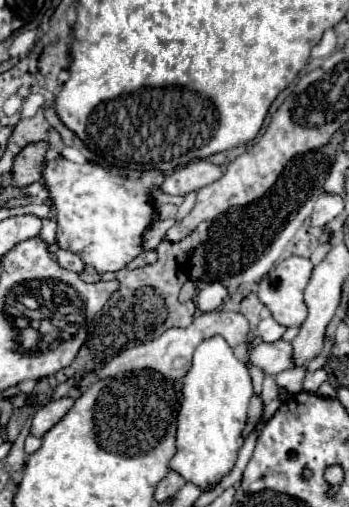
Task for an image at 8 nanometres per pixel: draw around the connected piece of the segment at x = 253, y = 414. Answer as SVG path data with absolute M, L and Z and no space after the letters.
M252 397L250 399L250 409L248 409L248 425L244 427L244 439L248 437L248 433L254 429L256 421L260 419L262 415L262 399L260 397Z

